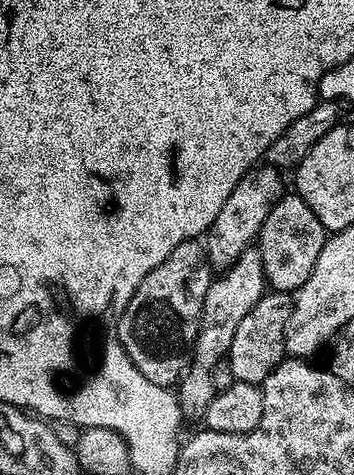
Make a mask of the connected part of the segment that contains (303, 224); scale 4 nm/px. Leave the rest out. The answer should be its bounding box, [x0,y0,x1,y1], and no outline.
[258,192,326,294]

